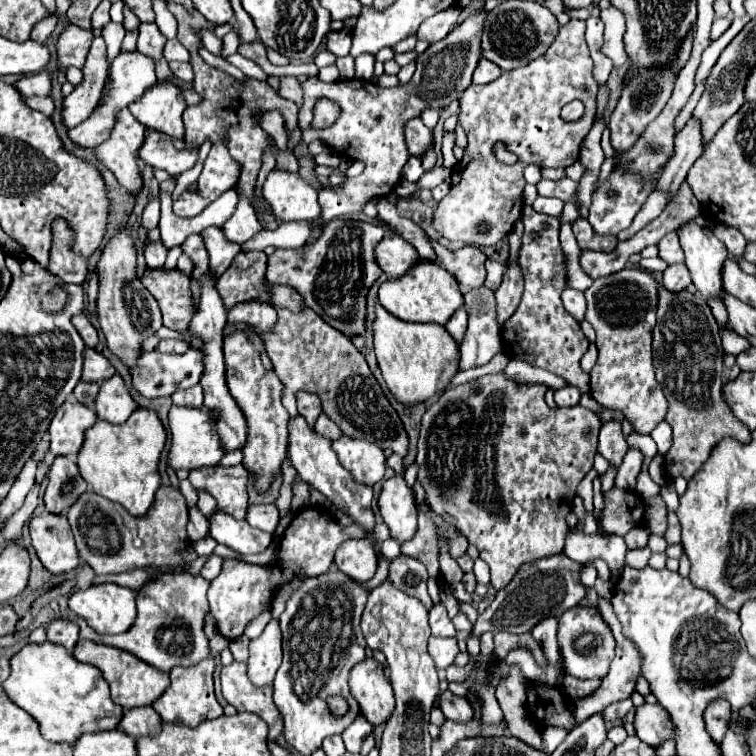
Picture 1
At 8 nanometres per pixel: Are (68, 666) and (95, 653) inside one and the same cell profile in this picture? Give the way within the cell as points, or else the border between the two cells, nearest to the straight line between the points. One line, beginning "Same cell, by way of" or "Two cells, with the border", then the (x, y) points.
Two cells, with the border (72, 653), (79, 662), (96, 666), (101, 671), (103, 678), (109, 685), (110, 697), (115, 704), (122, 706), (124, 710)

